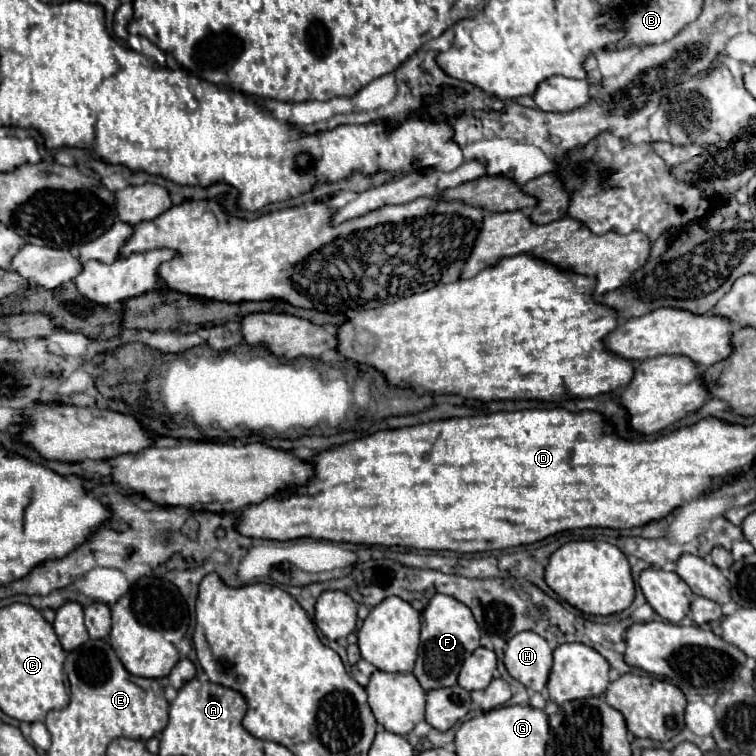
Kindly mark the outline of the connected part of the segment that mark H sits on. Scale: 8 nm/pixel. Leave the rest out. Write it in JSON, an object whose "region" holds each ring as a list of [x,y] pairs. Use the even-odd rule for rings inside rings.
{"region":[[[519,632],[507,642],[507,672],[535,692],[543,692],[553,666],[553,650],[535,632]]]}

